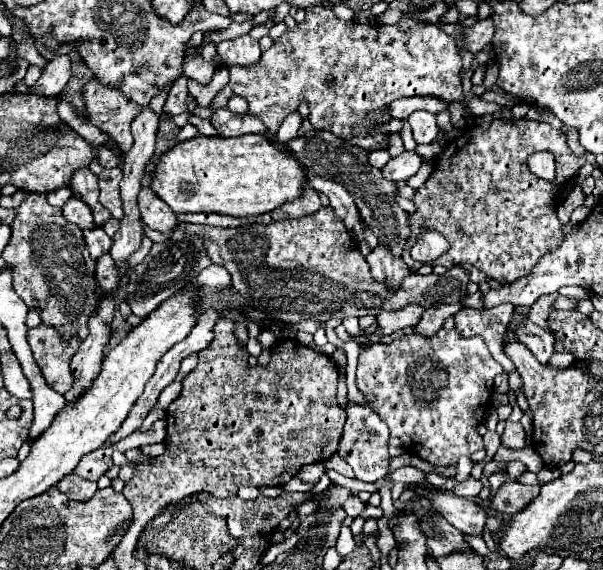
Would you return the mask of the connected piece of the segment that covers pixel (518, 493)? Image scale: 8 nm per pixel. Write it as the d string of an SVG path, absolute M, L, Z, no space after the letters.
M506 473L504 483L496 489L496 493L490 499L490 507L502 515L514 515L522 511L534 497L538 497L538 493L540 487L524 485Z

